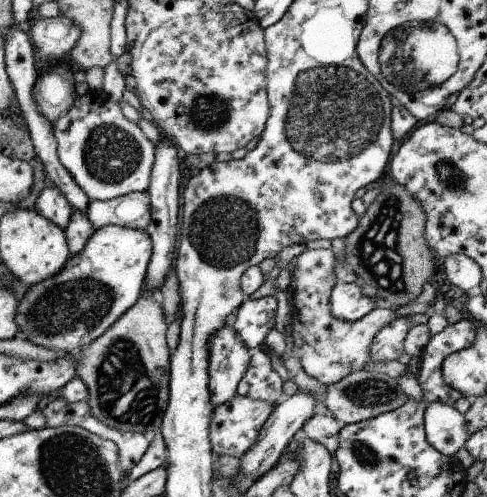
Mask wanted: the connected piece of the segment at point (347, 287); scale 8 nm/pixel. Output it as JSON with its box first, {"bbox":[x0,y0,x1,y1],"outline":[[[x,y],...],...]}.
{"bbox":[330,282,377,321],"outline":[[[337,282],[330,293],[331,315],[340,320],[355,321],[377,308],[377,302],[362,291],[357,282]]]}

